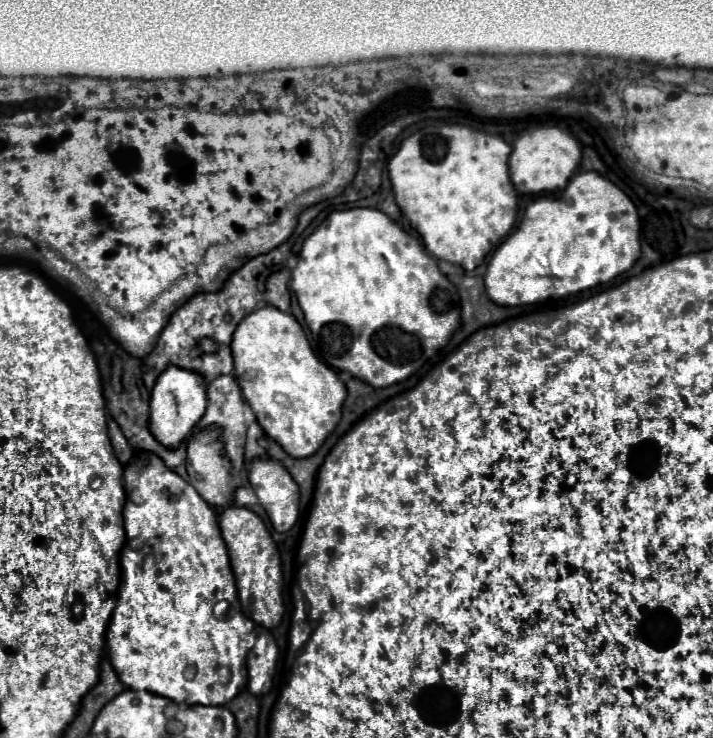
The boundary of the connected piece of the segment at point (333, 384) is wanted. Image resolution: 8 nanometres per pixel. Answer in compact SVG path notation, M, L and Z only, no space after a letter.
M271 305L249 313L245 319L241 319L241 323L237 325L233 333L231 353L235 363L235 379L241 387L243 397L251 405L257 417L257 423L267 433L267 437L277 441L285 449L285 453L289 453L291 457L297 457L297 459L311 457L339 423L347 389L339 381L337 373L313 355L311 345L305 337L305 331L297 323L297 319Z

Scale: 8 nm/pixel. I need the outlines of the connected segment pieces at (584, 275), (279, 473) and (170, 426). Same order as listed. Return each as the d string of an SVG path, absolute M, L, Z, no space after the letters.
M583 171L575 173L563 191L547 193L545 197L535 199L525 209L525 217L519 223L519 227L495 249L487 265L485 291L493 303L505 307L561 299L609 283L619 273L629 271L633 263L639 259L639 253L639 215L631 199L599 173Z
M255 459L249 485L265 507L275 531L289 531L299 517L299 487L285 467L271 459Z
M167 367L153 387L151 395L151 433L169 449L179 447L179 443L191 433L195 423L203 417L207 407L207 381L197 371L187 371L181 367Z

